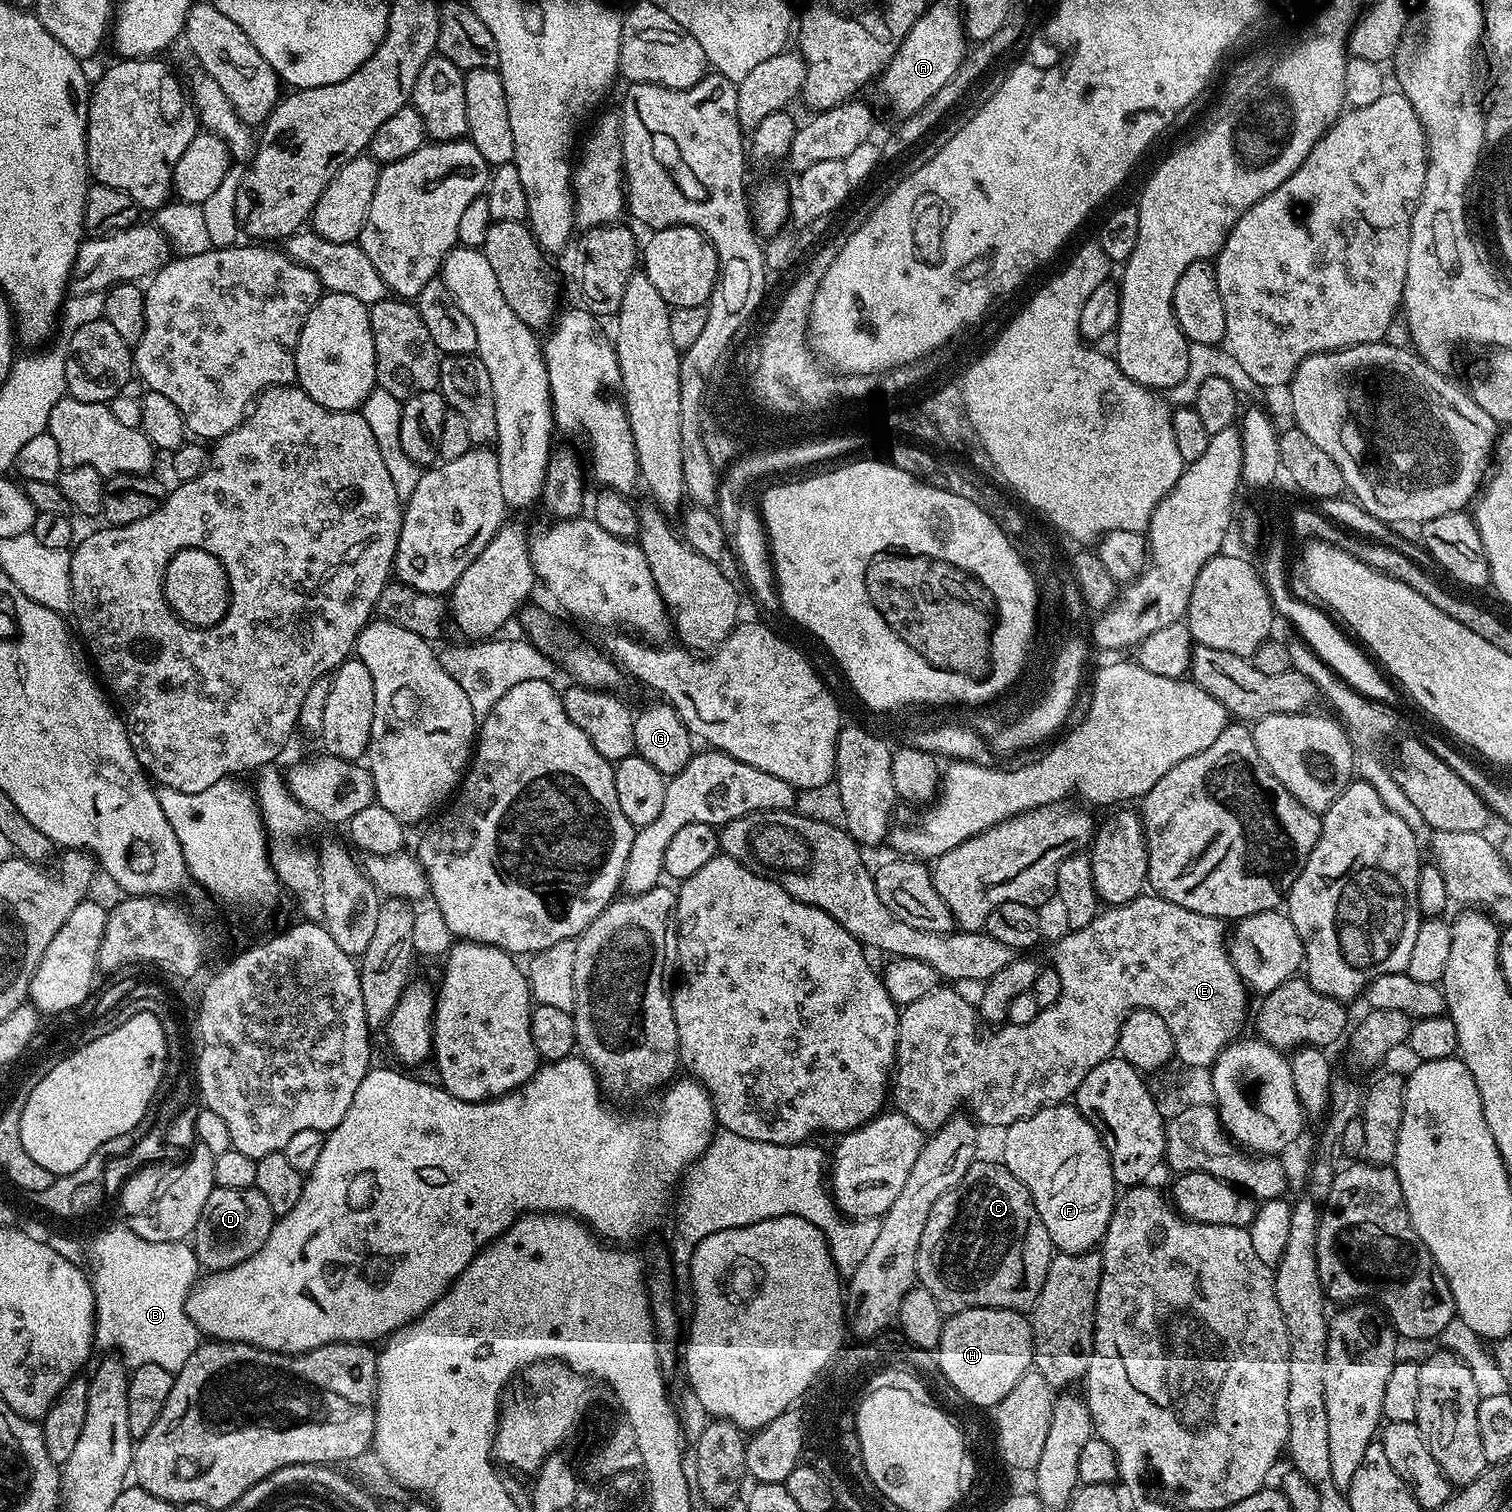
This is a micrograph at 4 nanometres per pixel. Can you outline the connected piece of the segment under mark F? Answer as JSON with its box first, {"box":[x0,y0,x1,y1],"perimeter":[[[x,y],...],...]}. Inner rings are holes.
{"box":[1002,1103,1118,1253],"perimeter":[[[1071,1103],[1053,1104],[1032,1116],[1022,1118],[1003,1129],[1004,1157],[1002,1163],[1030,1190],[1036,1204],[1038,1218],[1050,1234],[1050,1242],[1057,1253],[1091,1252],[1103,1241],[1110,1226],[1112,1211],[1116,1209],[1118,1185],[1110,1166],[1108,1152],[1096,1127]]]}

